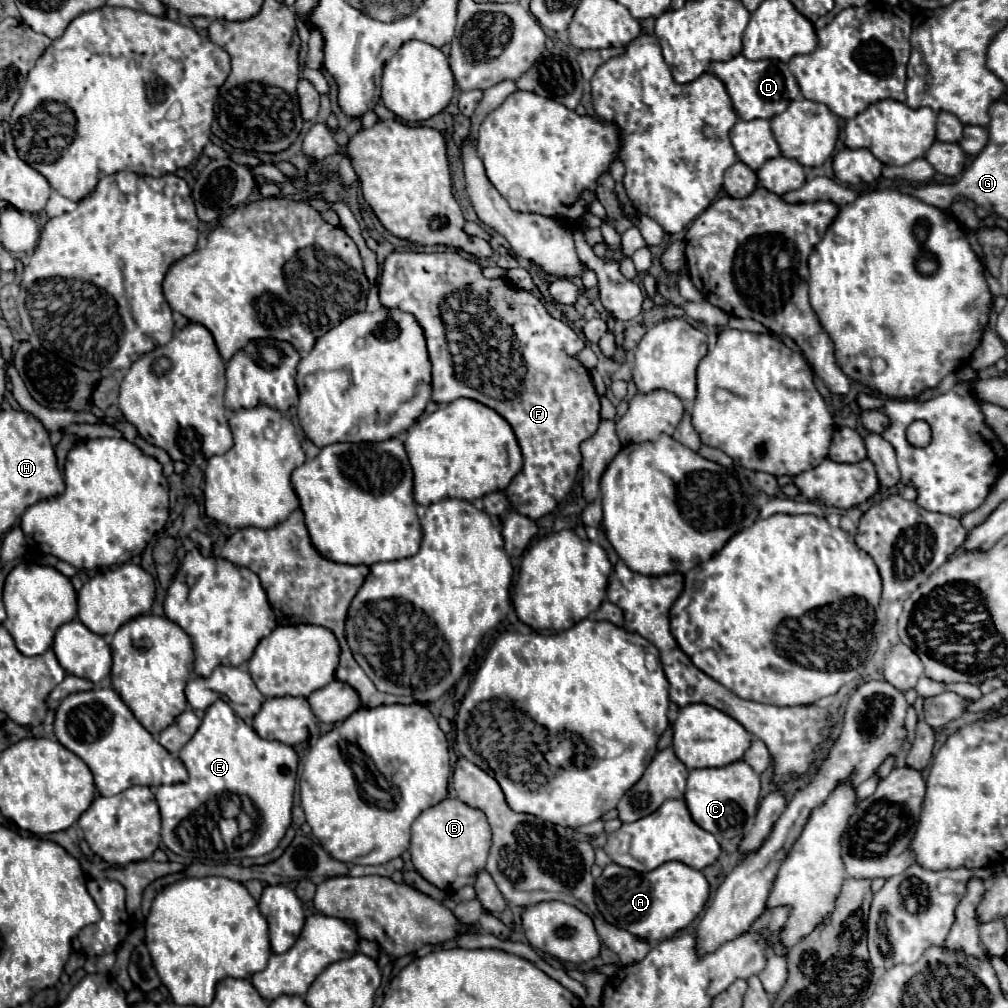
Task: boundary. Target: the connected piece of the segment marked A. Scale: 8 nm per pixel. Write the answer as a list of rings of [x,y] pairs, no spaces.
[[[669,861],[649,873],[637,873],[633,869],[609,863],[603,869],[601,877],[595,881],[595,903],[597,903],[597,909],[603,913],[605,921],[645,941],[651,941],[651,939],[663,941],[673,937],[677,931],[685,929],[703,911],[707,899],[709,899],[709,883],[703,877],[703,873],[697,869],[689,869],[689,865],[681,865],[681,861]]]

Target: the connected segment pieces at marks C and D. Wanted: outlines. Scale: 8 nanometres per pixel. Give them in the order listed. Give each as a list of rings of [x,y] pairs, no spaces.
[[[735,761],[725,767],[713,769],[691,769],[687,777],[685,803],[693,821],[705,831],[713,833],[719,839],[741,837],[747,829],[747,823],[753,821],[759,805],[759,775],[745,765],[745,761]]]
[[[737,55],[729,61],[713,63],[711,67],[713,67],[713,73],[723,81],[723,85],[731,97],[733,109],[737,111],[737,115],[741,119],[747,119],[747,121],[771,119],[779,113],[783,113],[787,109],[787,105],[801,95],[793,73],[781,61],[749,61],[747,57]]]

